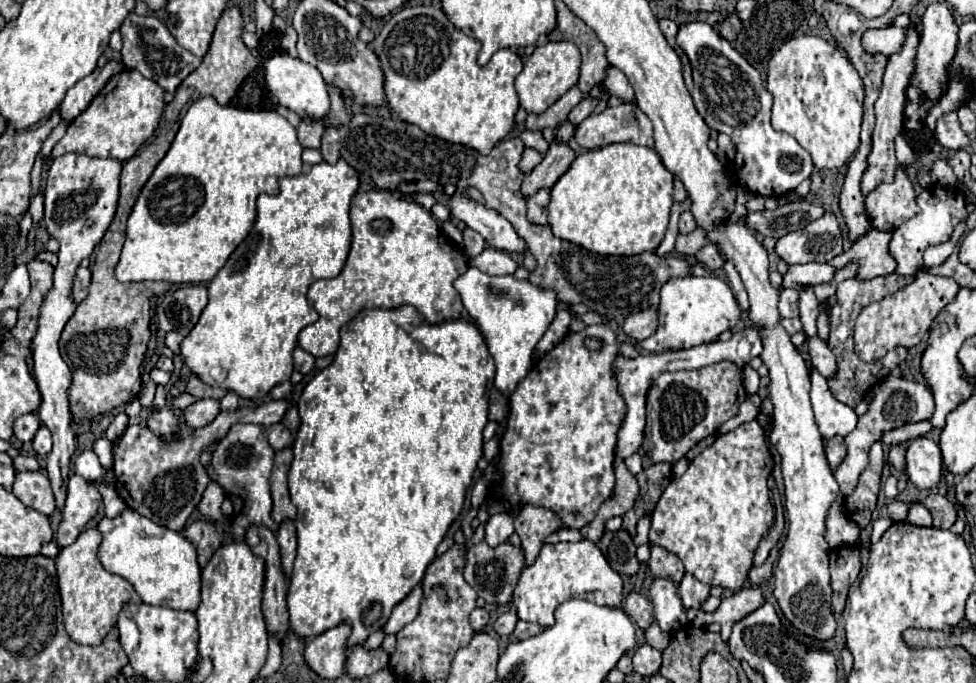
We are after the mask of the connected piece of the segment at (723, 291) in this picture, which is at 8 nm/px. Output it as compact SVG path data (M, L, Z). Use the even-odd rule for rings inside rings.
M686 276L668 280L662 288L662 300L658 308L660 326L654 336L638 342L646 352L664 352L664 350L682 350L700 344L716 342L724 330L734 328L740 322L742 310L736 302L730 286L718 276Z

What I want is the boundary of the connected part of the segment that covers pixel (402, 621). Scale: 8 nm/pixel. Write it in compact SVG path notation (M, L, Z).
M416 586L400 604L394 606L394 610L384 626L384 634L398 634L406 624L410 624L418 616L420 600L422 600L422 588Z

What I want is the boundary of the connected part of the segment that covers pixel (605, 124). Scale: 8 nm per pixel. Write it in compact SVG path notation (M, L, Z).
M624 102L616 108L606 108L598 114L590 114L588 118L584 118L576 126L574 140L578 142L578 146L588 148L588 150L594 150L594 148L600 148L600 146L606 146L606 144L614 144L614 142L632 142L632 144L638 144L638 146L654 148L652 122L634 102Z

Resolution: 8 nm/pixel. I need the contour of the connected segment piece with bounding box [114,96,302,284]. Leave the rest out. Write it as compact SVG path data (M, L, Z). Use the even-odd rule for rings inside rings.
M204 96L204 98L196 100L188 108L186 116L182 118L180 130L178 130L174 142L172 142L170 150L166 152L166 156L160 160L160 164L156 166L156 170L152 172L152 176L148 178L148 182L140 190L140 194L136 198L136 204L134 204L130 216L128 216L126 242L122 246L120 260L114 268L114 274L116 274L118 282L140 282L140 280L166 280L166 282L172 282L172 284L202 284L202 282L206 284L206 282L210 282L218 274L218 270L224 266L228 256L236 250L236 246L250 232L250 228L256 220L256 198L260 194L272 194L272 196L278 194L278 180L280 178L298 176L302 172L302 158L300 156L302 156L302 146L298 142L296 128L284 116L280 116L276 110L242 110L242 108L234 108L234 106L220 106L212 96ZM162 202L166 202L166 206L156 210Z

